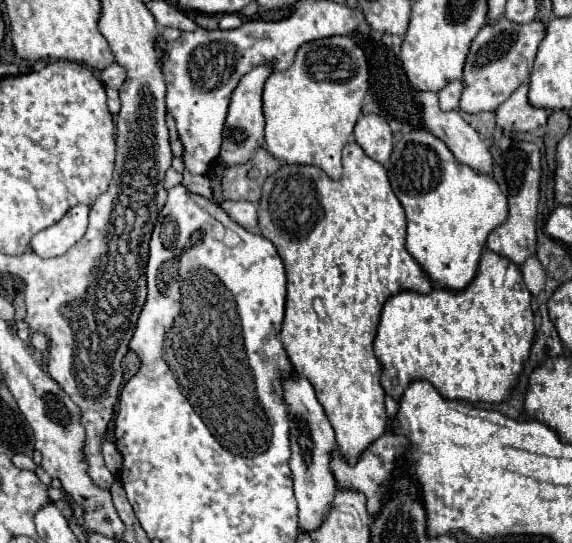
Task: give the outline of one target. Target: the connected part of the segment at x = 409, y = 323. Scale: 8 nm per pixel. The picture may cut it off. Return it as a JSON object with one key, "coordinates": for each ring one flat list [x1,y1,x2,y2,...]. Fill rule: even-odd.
{"coordinates":[[485,250,479,262,477,276,461,292,435,288,431,294,399,292,397,296,391,296,381,312,373,352,381,364,381,386,395,402,403,398,405,388,413,380,427,380,445,400,497,404,509,400,513,386,529,358,533,336,535,324,531,294,523,282,521,270,511,260],[391,378,397,378,395,388,391,388]]}

